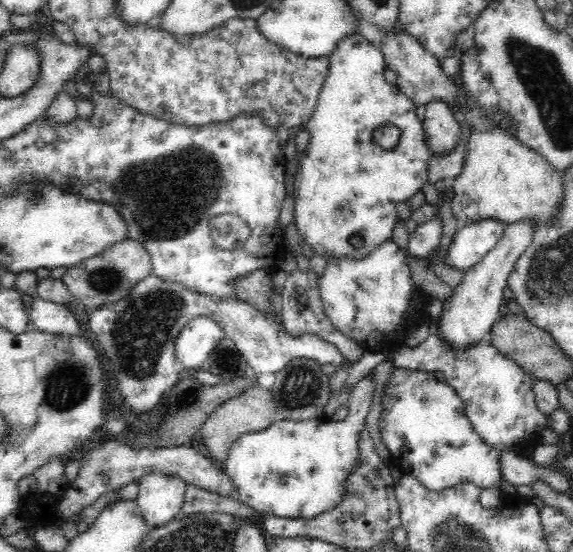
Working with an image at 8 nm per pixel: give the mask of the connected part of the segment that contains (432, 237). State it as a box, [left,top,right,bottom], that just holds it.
[407,206,441,259]

